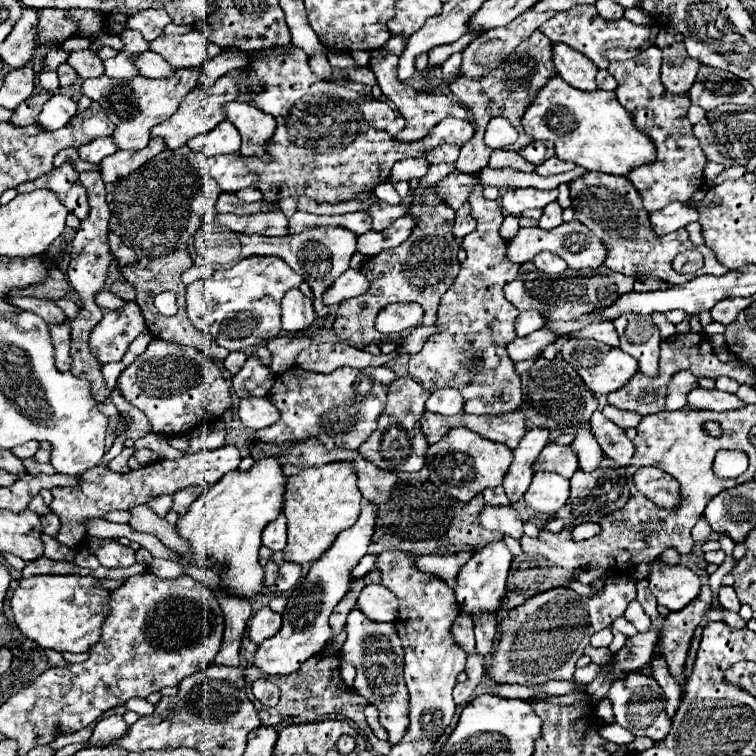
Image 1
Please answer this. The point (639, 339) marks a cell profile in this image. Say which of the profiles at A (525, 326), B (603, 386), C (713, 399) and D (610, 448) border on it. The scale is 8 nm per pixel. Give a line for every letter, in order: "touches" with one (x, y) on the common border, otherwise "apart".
A: apart
B: touches (630, 355)
C: apart
D: apart

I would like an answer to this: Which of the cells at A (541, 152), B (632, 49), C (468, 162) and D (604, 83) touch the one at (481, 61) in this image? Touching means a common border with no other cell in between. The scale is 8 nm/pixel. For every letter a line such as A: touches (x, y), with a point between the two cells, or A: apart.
A: apart
B: touches (547, 20)
C: touches (503, 60)
D: apart

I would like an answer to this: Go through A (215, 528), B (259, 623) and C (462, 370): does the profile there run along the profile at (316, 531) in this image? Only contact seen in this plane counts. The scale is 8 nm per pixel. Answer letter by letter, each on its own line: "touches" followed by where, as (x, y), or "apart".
A: touches (283, 493)
B: apart
C: apart

